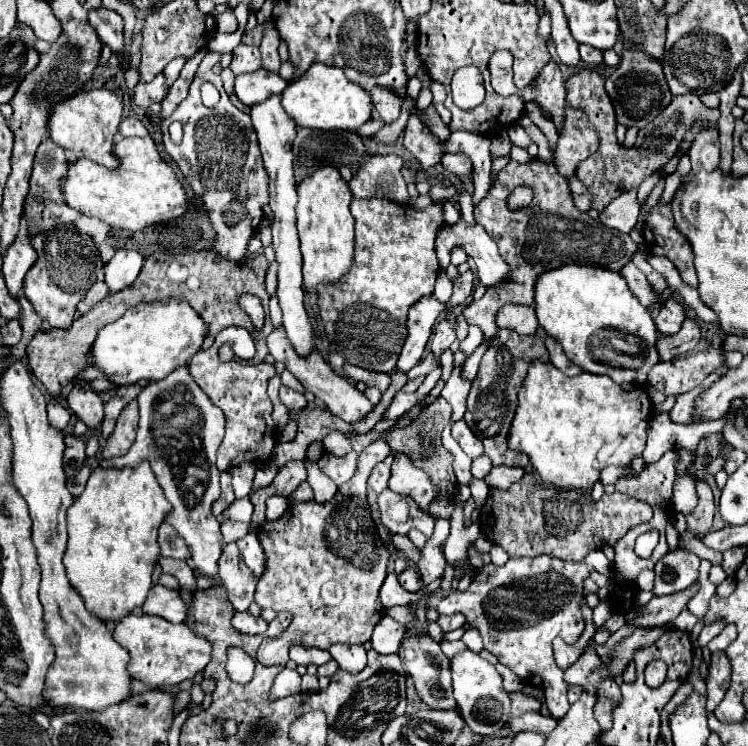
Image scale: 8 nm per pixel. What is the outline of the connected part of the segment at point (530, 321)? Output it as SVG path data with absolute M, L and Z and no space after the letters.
M507 305L499 309L501 315L497 315L497 327L499 329L513 329L523 335L535 335L537 331L537 319L533 307L523 305Z

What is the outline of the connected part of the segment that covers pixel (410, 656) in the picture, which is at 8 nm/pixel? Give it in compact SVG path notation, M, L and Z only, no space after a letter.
M413 635L413 637L403 639L397 655L401 657L407 673L411 675L417 695L421 697L423 703L427 703L431 709L455 709L449 659L443 655L439 643L435 643L429 635Z

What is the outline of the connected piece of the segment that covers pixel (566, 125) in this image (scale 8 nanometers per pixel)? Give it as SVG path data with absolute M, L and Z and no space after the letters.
M565 105L563 113L563 129L559 129L559 143L557 143L557 171L563 177L573 177L577 165L595 153L599 147L599 135L593 123L581 109L573 109Z

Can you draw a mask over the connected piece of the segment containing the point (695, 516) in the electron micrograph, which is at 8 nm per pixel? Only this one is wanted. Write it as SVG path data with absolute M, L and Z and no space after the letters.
M697 481L697 497L699 497L697 507L685 519L687 519L687 531L693 533L695 537L703 537L711 531L711 523L715 515L713 493L705 481Z

